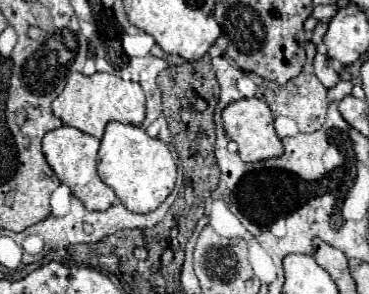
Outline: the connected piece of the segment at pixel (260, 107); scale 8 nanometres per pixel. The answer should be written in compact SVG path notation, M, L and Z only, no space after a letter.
M242 98L242 100L228 104L222 110L222 124L224 124L226 136L238 144L238 154L244 162L260 162L268 158L278 158L284 152L282 142L276 136L272 122L274 122L272 112L268 104L260 98Z

